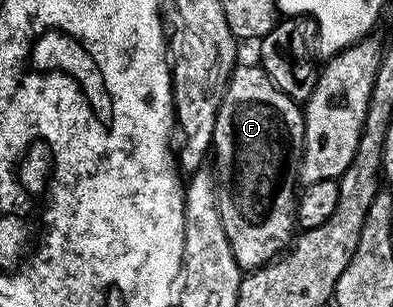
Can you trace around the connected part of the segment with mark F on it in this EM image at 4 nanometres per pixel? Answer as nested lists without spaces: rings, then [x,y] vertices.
[[[242,63],[235,68],[216,115],[212,161],[214,157],[220,223],[224,223],[224,235],[228,235],[236,263],[244,271],[263,269],[274,258],[281,257],[296,236],[300,192],[298,167],[302,163],[305,118],[303,106],[284,95],[261,64]]]

